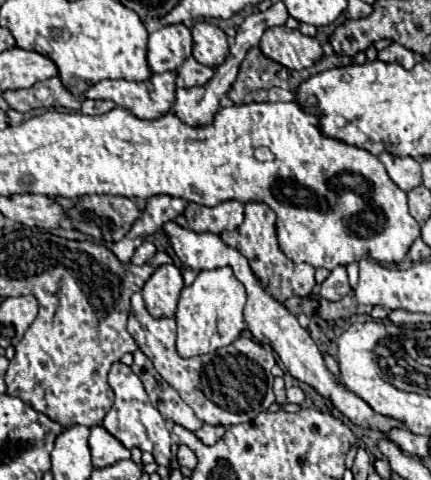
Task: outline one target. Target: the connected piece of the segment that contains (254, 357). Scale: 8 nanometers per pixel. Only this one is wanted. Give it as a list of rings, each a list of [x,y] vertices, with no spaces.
[[[141,294],[131,296],[127,330],[139,344],[141,352],[153,362],[161,378],[169,382],[179,392],[183,402],[195,410],[197,418],[209,426],[233,426],[249,422],[253,420],[253,416],[265,412],[275,402],[273,374],[271,374],[275,358],[259,342],[247,336],[241,336],[239,340],[217,350],[211,356],[181,358],[175,346],[177,338],[175,318],[151,316],[145,308]]]

